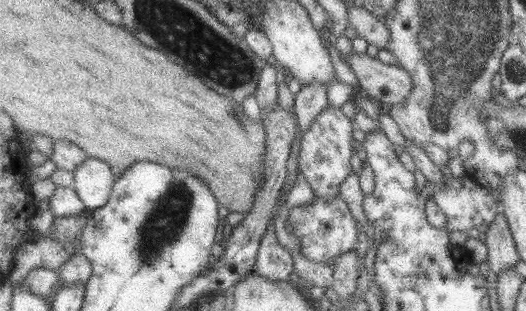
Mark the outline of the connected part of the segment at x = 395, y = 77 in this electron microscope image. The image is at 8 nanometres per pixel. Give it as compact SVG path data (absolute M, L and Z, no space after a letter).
M352 50L344 57L359 78L360 91L385 107L402 104L410 94L412 81L400 64L388 64L368 52Z

